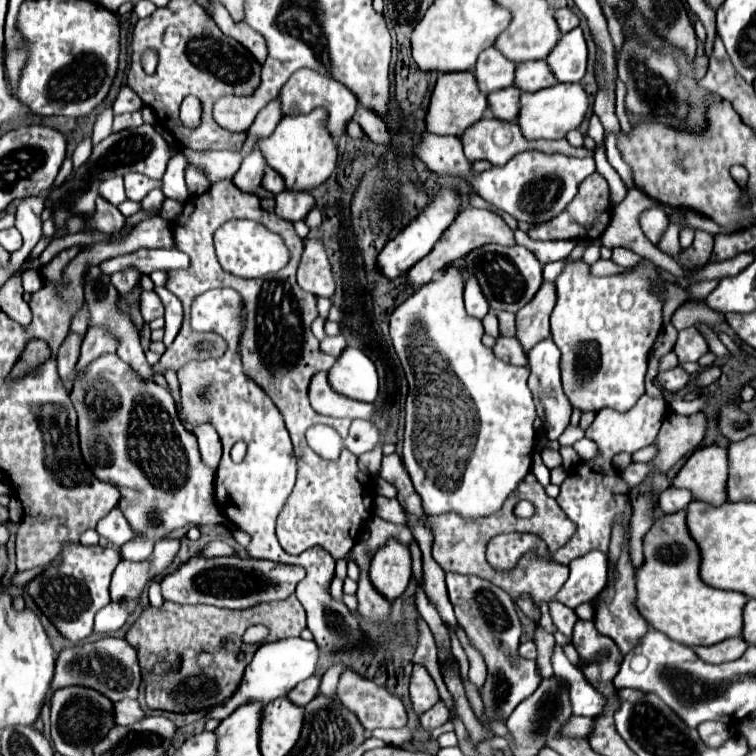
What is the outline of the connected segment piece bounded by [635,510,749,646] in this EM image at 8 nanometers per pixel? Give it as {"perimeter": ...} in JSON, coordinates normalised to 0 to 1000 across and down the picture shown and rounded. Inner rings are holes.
{"perimeter":[[[893,677],[893,680],[877,680],[869,685],[869,690],[861,696],[861,701],[853,706],[851,728],[853,728],[853,746],[840,757],[843,765],[843,804],[848,815],[872,836],[882,839],[888,847],[906,852],[906,854],[940,854],[948,849],[956,849],[962,844],[978,841],[983,836],[983,804],[988,799],[988,788],[980,783],[964,783],[951,780],[938,772],[933,772],[925,762],[927,751],[927,728],[922,717],[914,712],[909,698],[909,677]]]}

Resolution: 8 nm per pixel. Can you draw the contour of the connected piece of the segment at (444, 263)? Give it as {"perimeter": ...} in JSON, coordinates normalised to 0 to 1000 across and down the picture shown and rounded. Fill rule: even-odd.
{"perimeter":[[[615,275],[612,280],[607,280],[607,286],[602,288],[602,294],[586,307],[586,312],[581,315],[581,320],[575,323],[575,328],[560,341],[554,344],[541,360],[538,365],[546,370],[549,378],[560,378],[565,376],[567,370],[573,370],[573,362],[583,360],[586,354],[597,352],[602,344],[618,339],[623,331],[639,325],[639,323],[665,323],[665,325],[679,325],[681,317],[679,317],[679,307],[676,302],[665,294],[663,286],[647,280],[647,278],[634,278],[634,275]]]}

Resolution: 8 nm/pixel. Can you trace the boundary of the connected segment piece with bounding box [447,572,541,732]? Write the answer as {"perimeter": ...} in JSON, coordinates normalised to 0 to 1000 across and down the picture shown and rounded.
{"perimeter":[[[591,757],[591,780],[602,804],[604,823],[612,828],[620,849],[639,865],[644,878],[644,899],[636,910],[636,923],[642,929],[642,947],[636,955],[649,968],[647,955],[655,952],[668,958],[671,944],[676,944],[679,937],[710,910],[716,892],[710,889],[708,873],[694,873],[687,868],[689,823],[681,810],[681,796],[671,783],[665,783],[647,767],[602,757]]]}

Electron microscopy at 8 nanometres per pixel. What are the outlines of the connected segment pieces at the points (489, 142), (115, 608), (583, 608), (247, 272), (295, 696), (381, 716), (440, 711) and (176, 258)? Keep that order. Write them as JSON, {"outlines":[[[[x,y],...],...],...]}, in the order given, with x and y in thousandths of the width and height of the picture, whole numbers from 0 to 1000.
{"outlines":[[[[639,156],[634,159],[631,164],[626,164],[623,169],[615,172],[612,177],[612,198],[615,198],[615,206],[628,214],[628,212],[636,212],[642,209],[642,201],[671,201],[671,212],[679,209],[681,204],[692,201],[692,198],[700,198],[700,196],[710,196],[710,198],[721,198],[721,201],[742,201],[742,204],[755,204],[761,208],[774,208],[774,204],[786,204],[786,198],[774,198],[774,196],[758,196],[750,185],[739,185],[739,188],[724,188],[724,185],[697,185],[692,177],[689,177],[689,169],[684,161],[665,161],[665,159],[657,159],[657,156]]],[[[147,796],[126,812],[126,836],[144,841],[144,839],[155,836],[165,825],[165,820],[168,820],[165,799],[163,796],[160,799]]],[[[790,791],[782,794],[782,796],[774,796],[774,799],[769,799],[769,802],[763,802],[763,804],[761,804],[761,812],[763,812],[769,820],[784,820],[784,817],[787,817],[787,796],[790,796]]],[[[303,291],[284,307],[284,331],[292,354],[319,368],[343,368],[358,360],[369,360],[385,344],[385,333],[374,315],[337,291]]],[[[411,894],[409,899],[398,902],[393,910],[388,910],[388,915],[382,915],[382,926],[388,926],[393,934],[403,934],[411,923],[417,923],[422,918],[422,897]]],[[[464,886],[451,892],[446,921],[451,931],[475,950],[483,966],[533,963],[538,958],[536,934],[525,921]]],[[[581,926],[575,934],[567,937],[567,939],[554,950],[557,960],[560,960],[562,966],[567,966],[567,968],[570,968],[573,963],[589,958],[591,952],[594,952],[594,937],[591,937],[591,931],[589,931],[586,926]]],[[[187,328],[184,333],[152,339],[134,347],[134,357],[139,362],[152,362],[165,354],[181,354],[187,362],[200,362],[205,357],[231,357],[231,354],[247,354],[247,352],[250,352],[250,341],[231,328],[224,328],[224,331]]]]}

